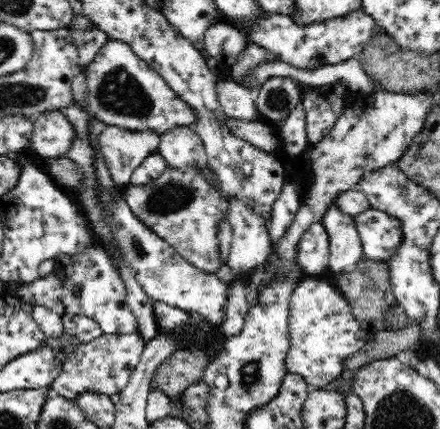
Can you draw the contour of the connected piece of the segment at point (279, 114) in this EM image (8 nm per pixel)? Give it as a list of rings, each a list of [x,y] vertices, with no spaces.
[[[273,76],[255,93],[256,108],[262,119],[280,124],[289,117],[293,107],[302,103],[301,83],[293,78]]]

